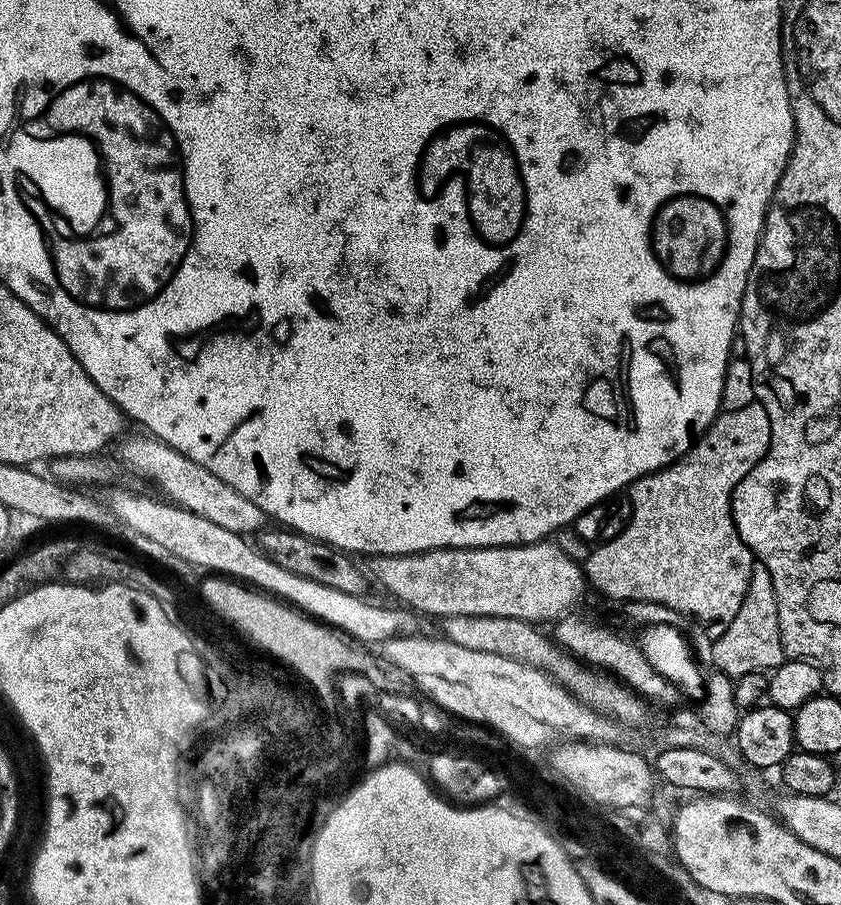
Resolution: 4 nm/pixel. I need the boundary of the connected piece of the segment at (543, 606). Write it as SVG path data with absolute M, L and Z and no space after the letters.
M548 538L533 544L507 544L505 548L435 548L433 552L411 552L409 556L374 556L367 562L367 571L375 583L377 580L390 595L397 596L401 605L430 618L497 616L544 626L547 620L555 622L569 615L590 588L576 557L565 554L559 543Z

